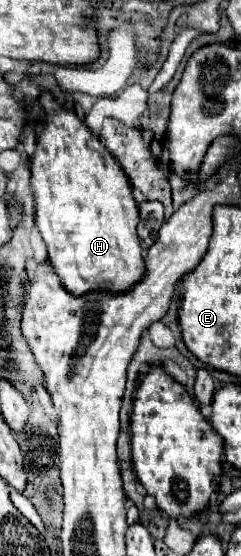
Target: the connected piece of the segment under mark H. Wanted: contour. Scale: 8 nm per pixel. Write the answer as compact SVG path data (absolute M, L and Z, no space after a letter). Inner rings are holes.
M43 94L41 104L47 112L47 122L37 138L31 166L31 184L37 204L35 222L47 244L53 270L57 272L65 290L69 290L73 296L83 296L95 290L123 294L139 284L145 276L143 248L135 230L139 222L139 210L131 194L131 184L125 172L119 168L117 160L113 160L103 142L89 132L87 124L83 124L75 112L61 108L51 94Z

